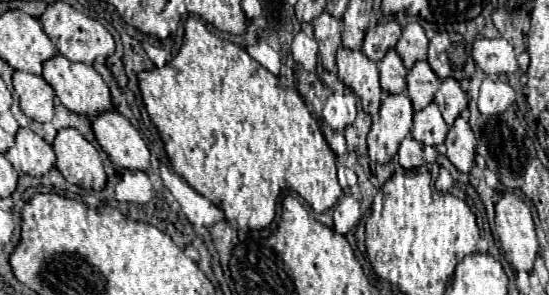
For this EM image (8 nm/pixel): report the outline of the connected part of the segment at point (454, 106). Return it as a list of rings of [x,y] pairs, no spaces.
[[[443,79],[439,91],[435,93],[435,103],[437,103],[437,107],[439,107],[445,123],[451,127],[453,121],[467,107],[467,93],[459,87],[459,81],[455,81],[455,79]]]

